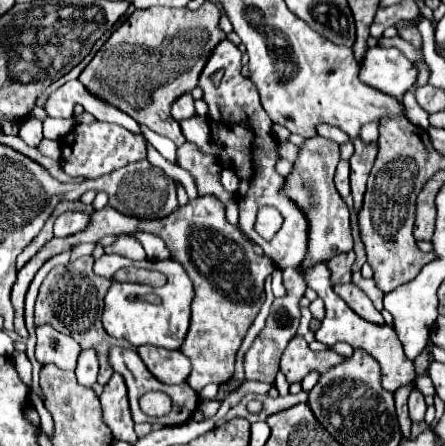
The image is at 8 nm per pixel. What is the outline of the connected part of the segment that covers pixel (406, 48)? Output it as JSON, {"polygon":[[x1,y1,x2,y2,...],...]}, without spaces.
{"polygon":[[382,36,379,38,378,45,382,47,398,48,411,62,416,62,423,59,421,50,417,49,411,43,403,40,399,36,393,38,385,38]]}

